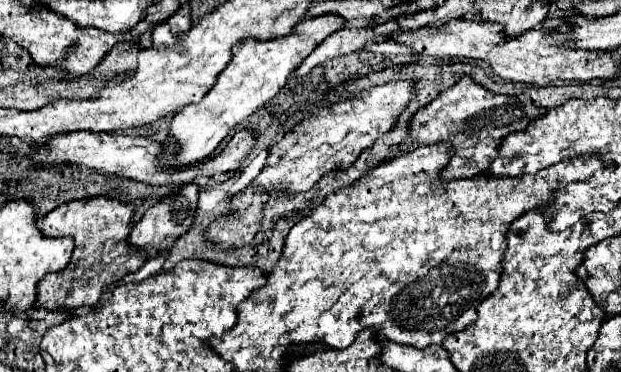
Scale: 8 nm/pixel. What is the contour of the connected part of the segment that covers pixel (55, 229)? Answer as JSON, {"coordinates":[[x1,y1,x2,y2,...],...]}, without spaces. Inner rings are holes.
{"coordinates":[[91,197,91,199,81,199,81,201,69,201,59,207,55,207,51,213,47,213,39,223,39,229,47,237,66,237,75,239,75,251,69,261,69,265,57,273,48,273,43,277,37,287,37,309,53,309,53,307,63,307,63,309,77,309,77,307,93,307,103,291,105,285,115,283,123,279,127,273,135,273,143,263,145,263,145,253,129,249,127,237,131,231,131,217,133,217,133,205,121,203,111,197]]}

